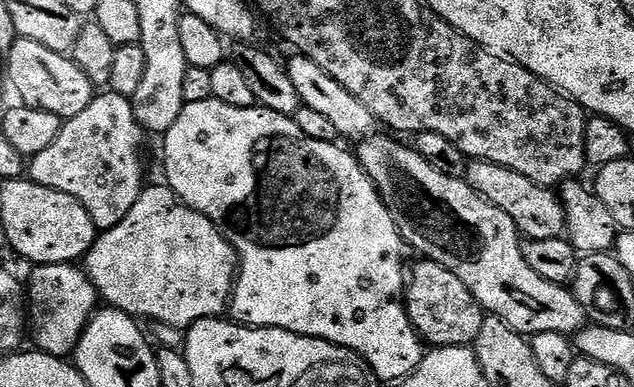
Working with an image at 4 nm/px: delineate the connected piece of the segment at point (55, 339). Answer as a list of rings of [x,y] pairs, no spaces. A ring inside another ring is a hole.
[[[33,265],[26,285],[26,322],[30,327],[30,342],[41,354],[67,359],[73,353],[86,328],[98,309],[98,295],[94,284],[79,265]]]

